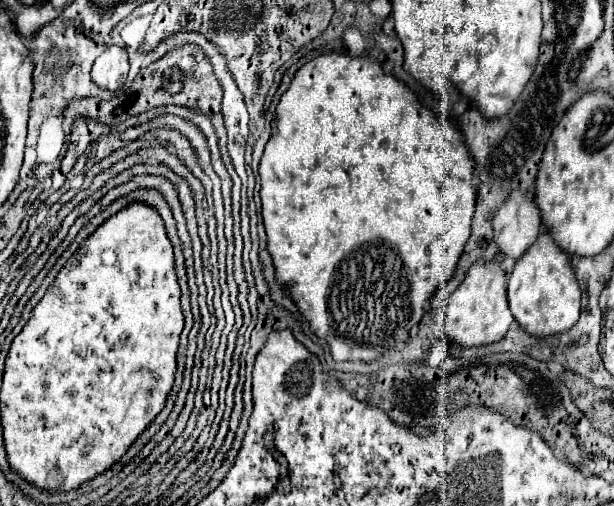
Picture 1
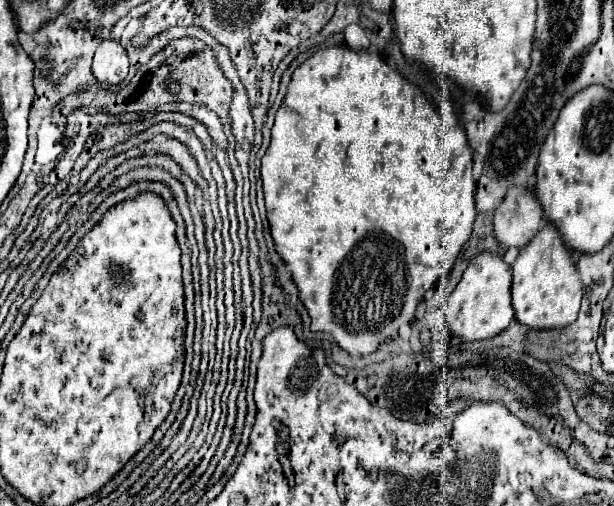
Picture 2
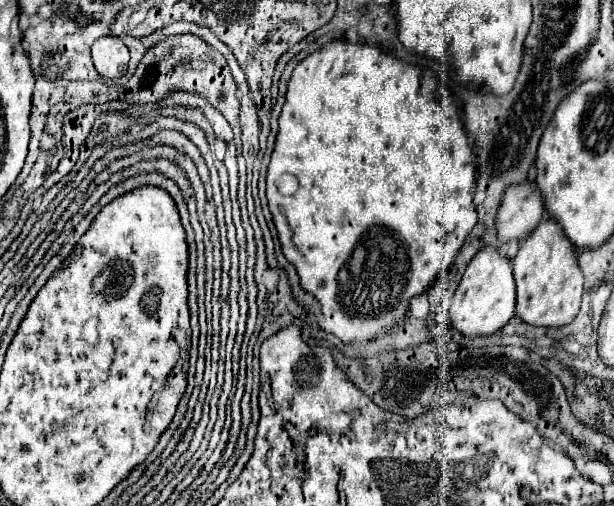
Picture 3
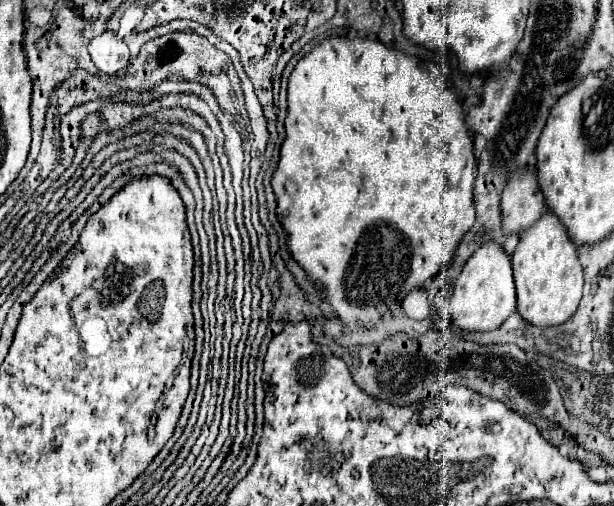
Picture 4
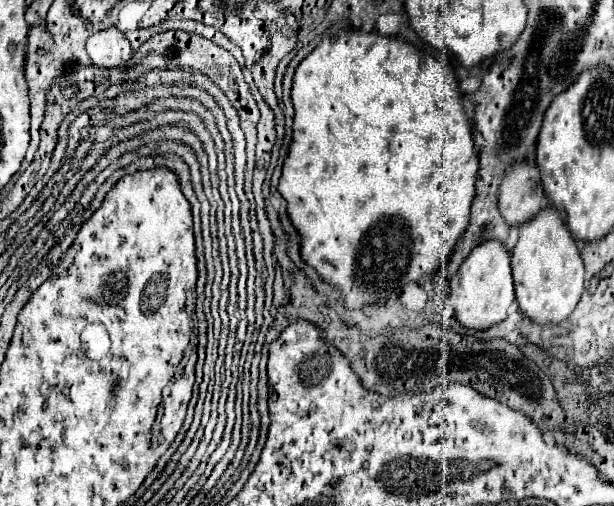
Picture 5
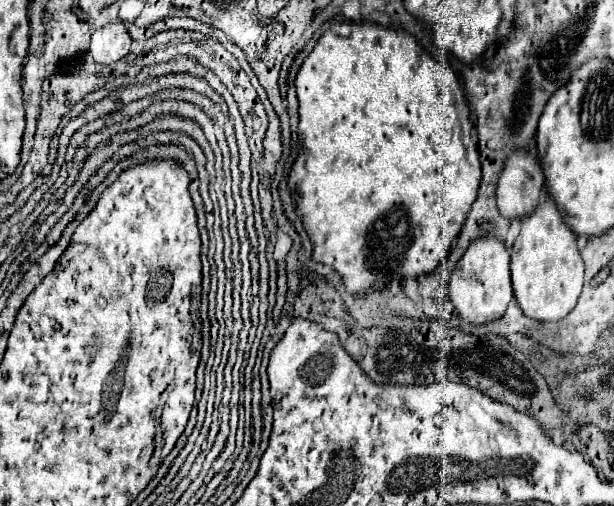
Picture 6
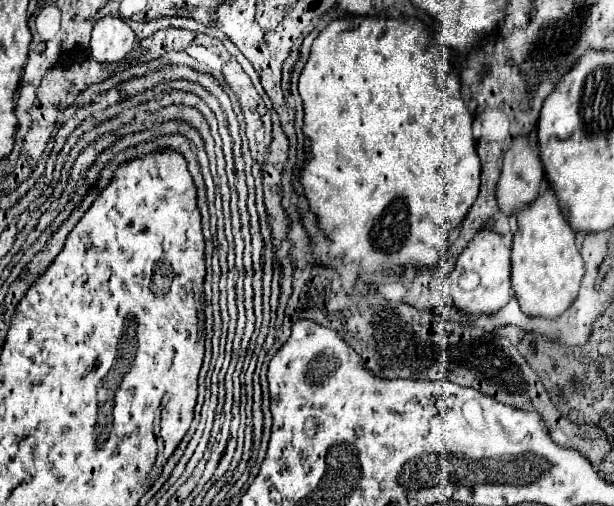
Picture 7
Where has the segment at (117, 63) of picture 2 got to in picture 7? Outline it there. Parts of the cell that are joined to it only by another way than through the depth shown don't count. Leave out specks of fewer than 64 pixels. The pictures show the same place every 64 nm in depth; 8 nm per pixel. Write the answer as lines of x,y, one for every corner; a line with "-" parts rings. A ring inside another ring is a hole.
106,16
92,30
90,54
96,62
102,62
102,64
122,62
132,50
134,40
136,36
132,28
122,18

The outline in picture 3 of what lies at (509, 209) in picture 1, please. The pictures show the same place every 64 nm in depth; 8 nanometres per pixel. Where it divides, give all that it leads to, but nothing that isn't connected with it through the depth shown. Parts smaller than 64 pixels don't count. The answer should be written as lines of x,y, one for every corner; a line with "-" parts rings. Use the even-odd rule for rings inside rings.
532,182
508,186
496,214
496,230
502,242
522,242
540,224
544,202

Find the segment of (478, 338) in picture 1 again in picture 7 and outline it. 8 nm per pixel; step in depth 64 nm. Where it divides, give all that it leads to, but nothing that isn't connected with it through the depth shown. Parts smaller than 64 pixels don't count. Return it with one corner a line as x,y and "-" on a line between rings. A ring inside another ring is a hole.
482,230
468,242
464,252
456,260
450,296
454,300
454,306
466,314
494,314
510,302
511,248
504,244
500,234
492,230

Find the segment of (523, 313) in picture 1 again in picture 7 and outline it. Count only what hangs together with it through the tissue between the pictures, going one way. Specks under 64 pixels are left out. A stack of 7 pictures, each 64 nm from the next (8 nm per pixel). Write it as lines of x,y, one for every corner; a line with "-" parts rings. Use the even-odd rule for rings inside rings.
544,186
542,194
516,216
518,230
512,242
512,290
526,316
558,318
576,300
584,274
574,230
564,220
550,186

